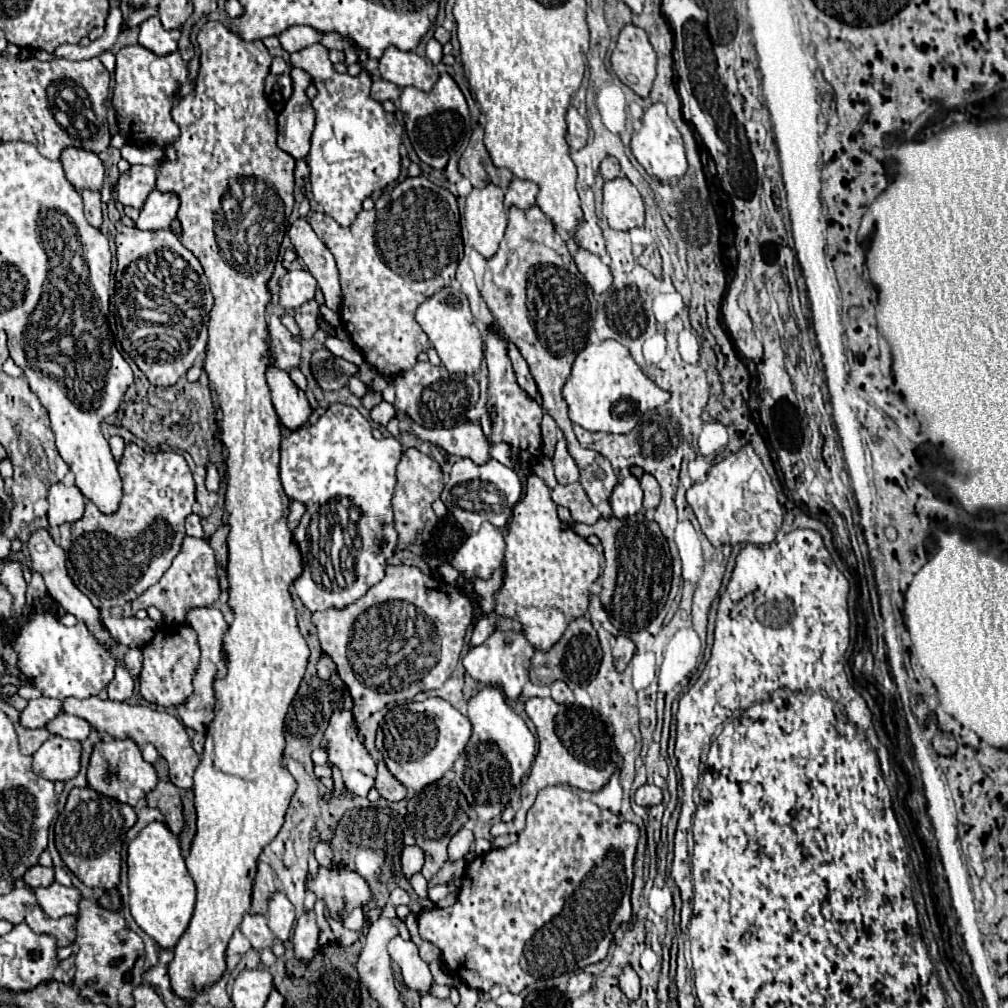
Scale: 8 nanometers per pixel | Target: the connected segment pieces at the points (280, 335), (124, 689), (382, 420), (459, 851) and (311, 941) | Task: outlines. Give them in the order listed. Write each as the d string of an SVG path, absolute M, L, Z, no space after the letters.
M267 316L269 334L271 334L271 352L275 356L275 364L291 372L293 368L301 366L301 342L281 324L279 316Z
M119 664L115 668L115 678L107 686L109 700L127 702L133 696L133 688L135 688L135 678L131 676L131 672L129 672L129 668L125 664Z
M381 402L381 404L377 404L377 406L371 410L371 420L373 420L375 424L379 424L379 426L387 426L387 422L389 422L393 416L395 416L395 410L393 410L393 406L387 404L387 402Z
M463 828L461 832L457 832L449 844L449 860L459 860L467 856L467 850L471 850L475 842L475 836L469 828Z
M307 910L303 916L297 918L297 928L293 934L293 950L295 958L311 960L317 954L317 938L319 938L319 926L317 916L313 910Z

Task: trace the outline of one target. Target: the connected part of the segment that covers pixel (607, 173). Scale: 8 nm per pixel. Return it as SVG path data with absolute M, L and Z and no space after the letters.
M607 156L607 158L601 162L601 166L599 166L599 172L601 172L601 176L603 176L605 180L613 180L613 178L617 178L617 176L621 174L621 166L619 166L617 158L611 158L611 156Z

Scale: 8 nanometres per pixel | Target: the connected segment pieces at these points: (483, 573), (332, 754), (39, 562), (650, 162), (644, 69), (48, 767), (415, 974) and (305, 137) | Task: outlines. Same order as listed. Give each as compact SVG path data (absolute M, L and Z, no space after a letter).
M485 522L479 532L471 534L453 558L441 560L441 564L453 566L465 580L489 580L491 574L503 566L505 540L503 532Z
M347 696L347 702L345 702L345 710L335 710L331 720L329 720L329 728L325 730L325 736L321 740L323 746L329 748L329 762L339 766L341 768L341 774L343 774L343 782L345 786L357 794L357 796L367 796L369 790L375 786L375 760L367 754L365 746L363 746L363 738L359 736L355 724L353 724L353 718L351 718L351 698Z
M39 528L39 530L35 530L35 532L29 536L27 550L29 550L29 560L31 560L33 570L35 570L35 572L39 572L39 574L43 576L43 580L45 580L45 586L47 586L49 596L51 596L57 604L61 604L69 614L73 614L77 620L85 622L85 624L89 626L89 630L95 634L95 638L97 638L99 642L109 642L109 644L111 644L111 648L113 648L113 652L115 652L117 644L115 644L115 640L111 638L111 634L101 626L99 610L89 602L89 598L87 598L85 594L81 594L81 592L75 588L75 584L73 584L73 582L71 582L71 578L67 576L67 568L65 568L65 554L63 554L61 546L59 546L59 544L55 544L55 540L49 536L49 532L47 532L45 528Z
M661 102L645 110L641 120L641 130L633 134L631 152L637 158L637 162L645 168L645 172L663 184L677 184L683 180L683 174L687 174L687 156L683 138L675 128L675 124L671 122L671 118L667 116L665 106Z
M629 24L621 30L617 48L611 54L611 66L619 80L637 96L649 96L657 76L657 54L641 28Z
M51 734L49 740L43 742L41 748L33 754L33 772L51 782L67 782L79 774L81 754L81 742Z
M395 936L389 942L389 954L399 964L401 974L405 976L405 986L423 994L429 994L433 986L433 976L427 968L427 964L421 960L417 946L409 940L405 942L401 936Z
M291 68L291 78L293 96L289 98L285 110L279 114L277 146L291 154L295 160L301 160L311 150L315 112L311 108L311 100L305 96L305 88L311 84L309 76L299 68Z

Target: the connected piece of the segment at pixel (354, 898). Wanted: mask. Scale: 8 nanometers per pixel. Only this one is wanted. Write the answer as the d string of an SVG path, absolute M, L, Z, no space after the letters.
M319 868L315 880L307 876L307 890L313 890L317 898L325 898L331 916L335 916L335 912L343 908L345 902L349 912L365 902L365 898L361 898L365 894L365 880L347 868Z

